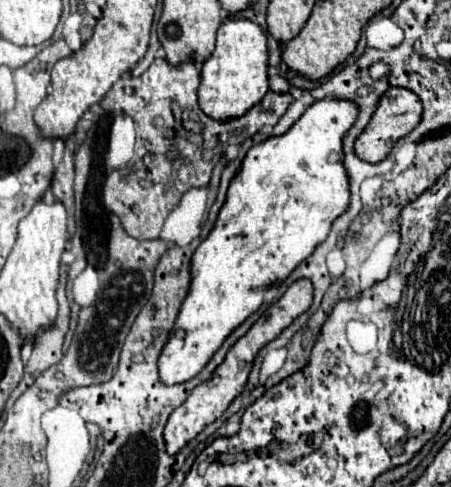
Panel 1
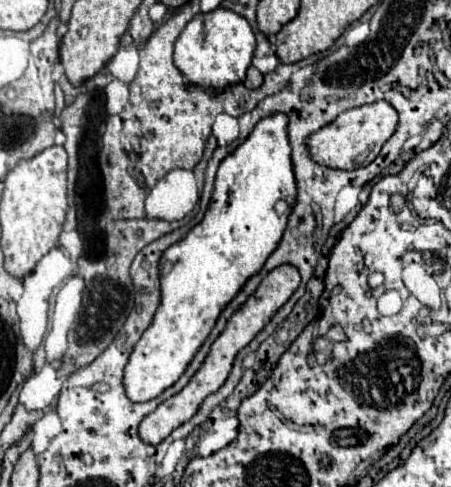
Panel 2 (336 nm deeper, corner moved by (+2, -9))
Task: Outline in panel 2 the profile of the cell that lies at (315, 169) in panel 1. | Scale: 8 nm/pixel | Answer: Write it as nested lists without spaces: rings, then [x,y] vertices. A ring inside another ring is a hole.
[[[275,113],[263,117],[249,133],[249,137],[221,161],[215,177],[215,189],[203,221],[197,223],[179,243],[167,247],[161,255],[161,305],[157,307],[147,331],[135,343],[123,371],[125,393],[133,403],[143,403],[161,395],[183,375],[193,355],[213,329],[213,323],[223,311],[223,305],[235,297],[245,281],[263,267],[263,261],[267,261],[267,257],[275,251],[275,245],[279,245],[279,237],[283,237],[283,229],[287,225],[288,212],[277,213],[275,203],[281,197],[289,196],[289,193],[297,193],[297,185],[291,169],[287,117],[283,117],[283,113]]]

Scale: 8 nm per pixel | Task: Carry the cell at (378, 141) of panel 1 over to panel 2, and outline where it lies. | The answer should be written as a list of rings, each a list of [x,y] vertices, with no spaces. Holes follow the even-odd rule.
[[[375,101],[369,105],[343,111],[329,125],[309,135],[305,139],[305,145],[311,153],[311,159],[319,165],[327,165],[333,169],[357,169],[369,165],[379,155],[383,143],[395,133],[395,129],[397,129],[395,109],[391,109],[387,101]]]

